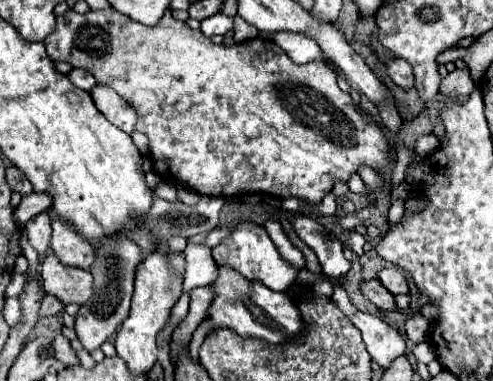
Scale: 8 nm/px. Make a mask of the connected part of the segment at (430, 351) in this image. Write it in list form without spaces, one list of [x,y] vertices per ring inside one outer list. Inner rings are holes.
[[[428,342],[418,344],[414,348],[414,355],[418,362],[428,364],[436,359],[436,353],[433,347]]]

